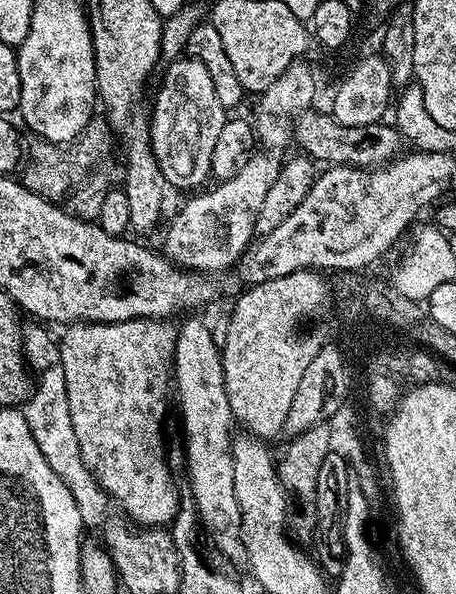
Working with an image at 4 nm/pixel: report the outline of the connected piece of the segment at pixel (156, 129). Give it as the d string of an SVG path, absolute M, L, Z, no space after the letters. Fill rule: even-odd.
M183 56L166 66L155 104L151 106L152 150L168 187L193 190L210 175L211 155L227 121L227 111L216 95L207 68L199 61Z

